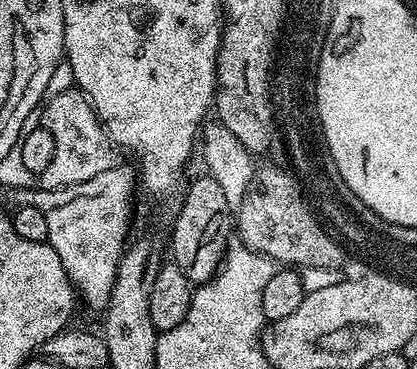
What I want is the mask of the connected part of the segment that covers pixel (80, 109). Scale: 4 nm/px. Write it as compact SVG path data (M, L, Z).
M77 88L55 92L52 99L46 105L46 110L40 114L44 122L44 128L52 135L56 143L56 155L54 156L54 185L61 189L76 183L84 183L84 179L93 179L100 175L100 171L108 171L115 168L115 146L102 126L102 121L96 115L96 111L90 105L86 94Z

